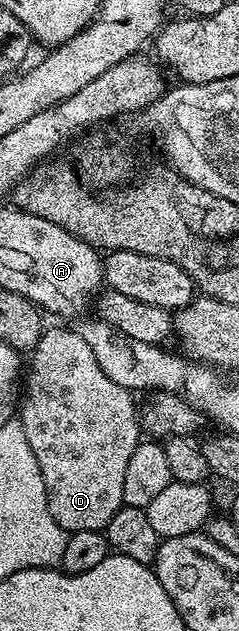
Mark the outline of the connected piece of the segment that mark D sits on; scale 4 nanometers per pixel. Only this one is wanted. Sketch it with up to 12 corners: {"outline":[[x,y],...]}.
{"outline":[[44,329],[17,421],[49,512],[106,531],[136,395],[78,329]]}

